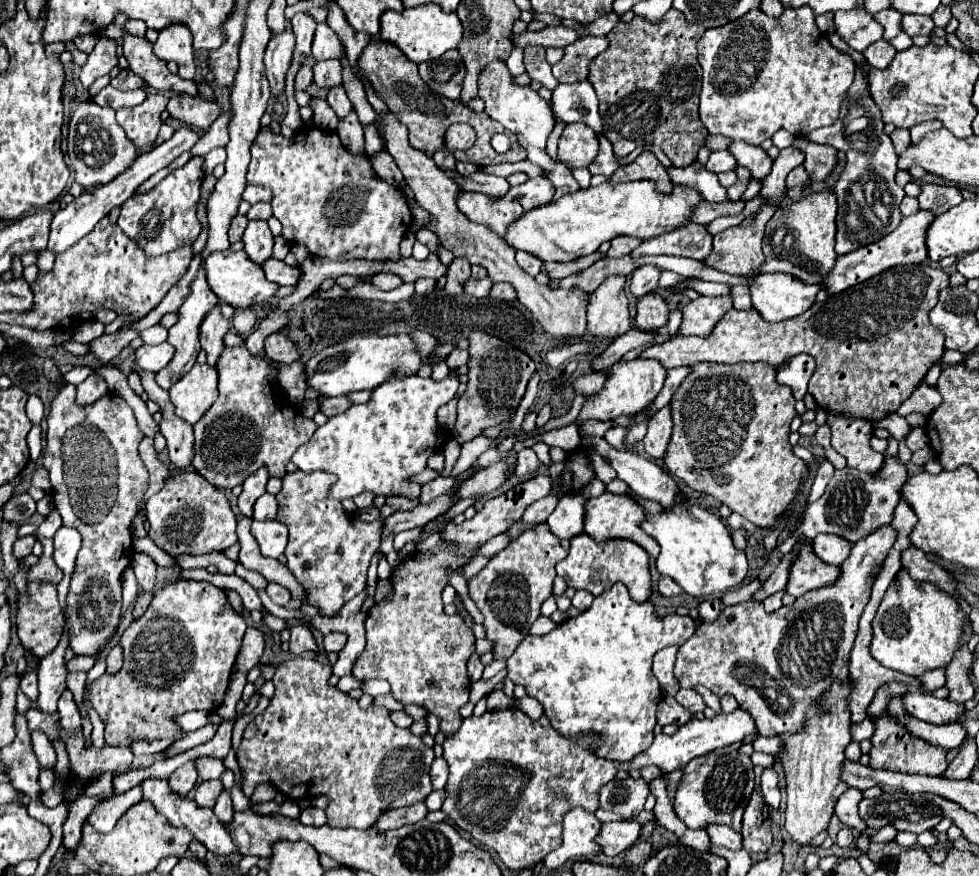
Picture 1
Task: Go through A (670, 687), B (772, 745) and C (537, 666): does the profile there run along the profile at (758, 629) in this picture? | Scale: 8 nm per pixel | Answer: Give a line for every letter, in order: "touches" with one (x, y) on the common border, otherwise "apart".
A: touches (673, 668)
B: touches (767, 734)
C: touches (689, 638)

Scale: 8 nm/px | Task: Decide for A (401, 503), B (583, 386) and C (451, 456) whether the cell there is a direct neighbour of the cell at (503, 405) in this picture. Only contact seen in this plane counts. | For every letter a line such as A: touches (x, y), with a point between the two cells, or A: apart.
A: apart
B: apart
C: touches (455, 440)

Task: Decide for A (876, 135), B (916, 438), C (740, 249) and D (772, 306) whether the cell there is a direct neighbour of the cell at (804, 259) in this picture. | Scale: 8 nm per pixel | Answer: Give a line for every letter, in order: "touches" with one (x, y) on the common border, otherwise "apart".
A: touches (836, 229)
B: apart
C: touches (763, 239)
D: touches (790, 274)

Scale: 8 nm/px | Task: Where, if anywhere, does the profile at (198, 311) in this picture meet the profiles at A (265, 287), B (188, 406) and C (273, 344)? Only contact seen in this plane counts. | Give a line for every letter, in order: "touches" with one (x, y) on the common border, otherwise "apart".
A: touches (209, 285)
B: touches (181, 377)
C: apart

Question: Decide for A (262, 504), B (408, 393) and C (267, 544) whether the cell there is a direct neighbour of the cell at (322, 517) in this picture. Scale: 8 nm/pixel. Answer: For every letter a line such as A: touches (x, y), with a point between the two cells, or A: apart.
A: touches (277, 507)
B: touches (332, 482)
C: touches (287, 530)

